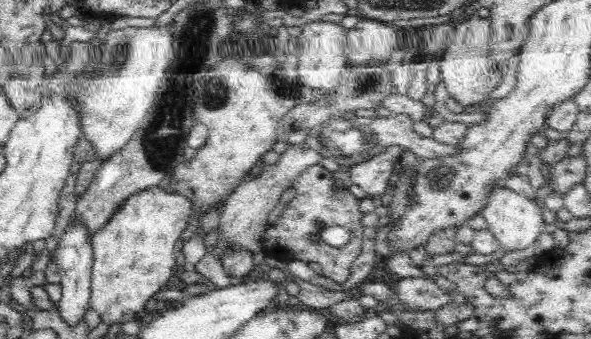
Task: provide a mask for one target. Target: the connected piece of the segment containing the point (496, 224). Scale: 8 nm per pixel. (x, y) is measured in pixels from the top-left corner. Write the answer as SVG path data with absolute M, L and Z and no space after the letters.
M495 187L486 194L484 204L479 212L485 219L487 229L499 241L501 248L512 251L527 248L544 232L545 223L539 209L537 203L513 190Z

